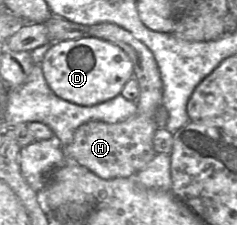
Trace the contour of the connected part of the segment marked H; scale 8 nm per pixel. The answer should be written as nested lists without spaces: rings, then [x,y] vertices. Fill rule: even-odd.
[[[98,23],[88,28],[89,37],[109,41],[119,46],[130,58],[134,76],[140,87],[137,111],[130,118],[118,123],[90,121],[75,132],[72,143],[64,146],[68,160],[75,160],[103,179],[130,177],[145,168],[156,156],[153,137],[158,129],[155,120],[157,109],[162,106],[163,83],[160,70],[151,50],[129,31],[113,23]]]

